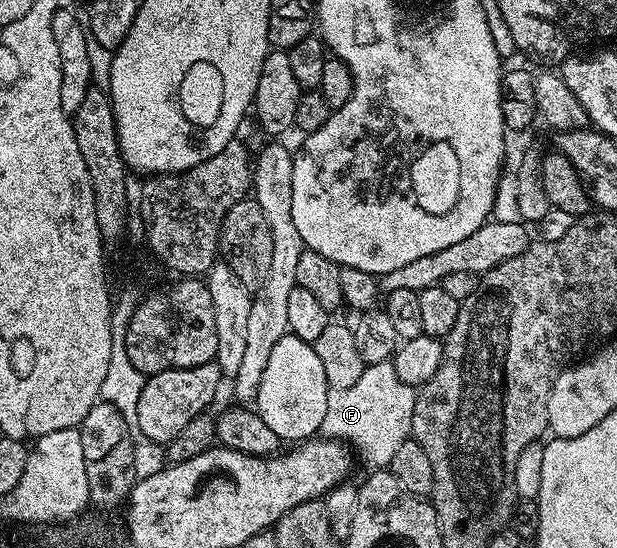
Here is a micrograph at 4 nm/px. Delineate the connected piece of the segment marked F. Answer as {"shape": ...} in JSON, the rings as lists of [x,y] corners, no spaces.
{"shape":[[[394,360],[368,365],[353,387],[328,388],[325,419],[321,419],[319,433],[324,438],[353,447],[358,458],[360,455],[368,465],[368,470],[386,470],[397,447],[411,437],[415,394],[416,390],[397,375]]]}

